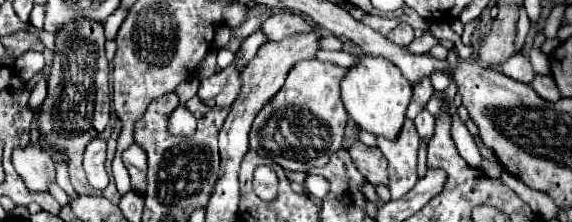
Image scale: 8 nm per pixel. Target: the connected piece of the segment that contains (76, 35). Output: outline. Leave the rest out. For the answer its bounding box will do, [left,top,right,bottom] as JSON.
[38,20,121,202]

